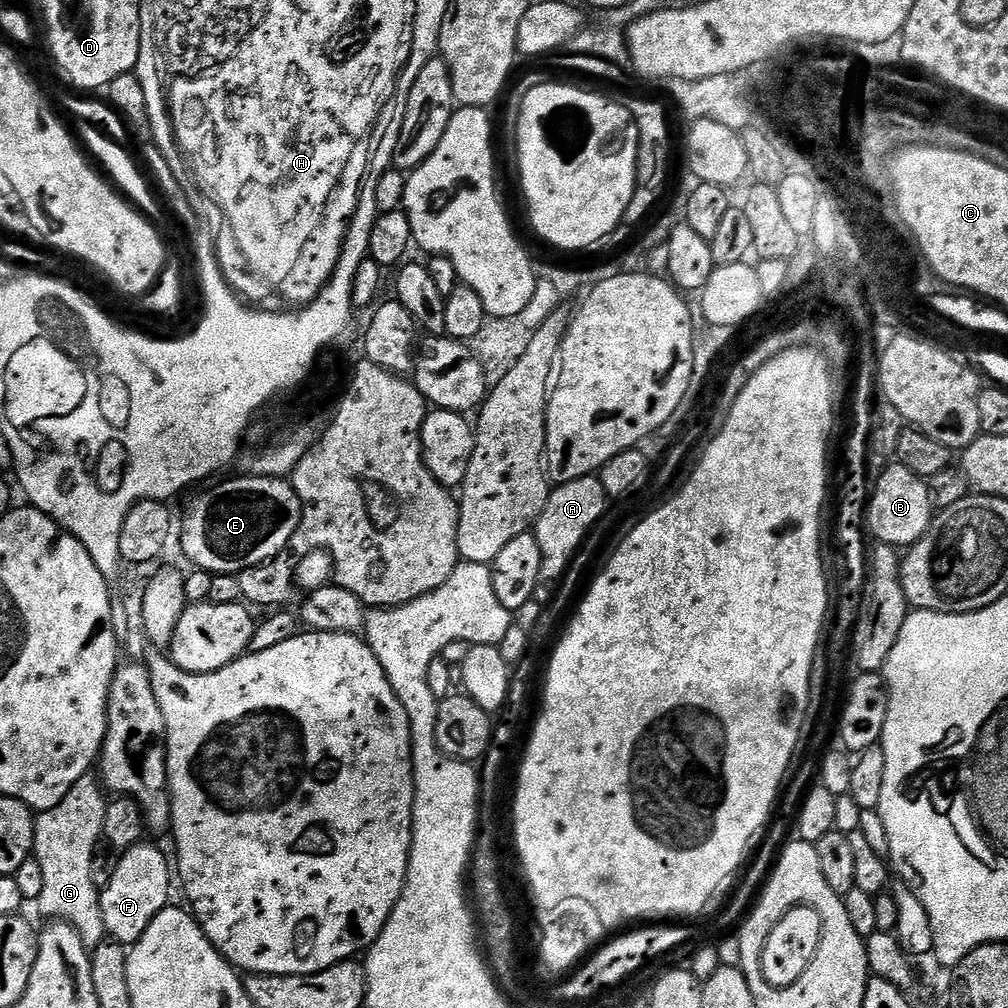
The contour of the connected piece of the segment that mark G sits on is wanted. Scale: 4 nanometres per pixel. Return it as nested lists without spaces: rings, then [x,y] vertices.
[[[95,775],[83,776],[74,782],[70,794],[66,794],[58,806],[39,813],[34,820],[34,857],[42,872],[42,892],[38,901],[40,912],[44,916],[53,916],[53,921],[69,924],[86,946],[103,944],[106,940],[100,888],[92,877],[92,855],[96,852],[96,843],[101,843],[104,815],[108,809],[104,796],[105,789]]]

